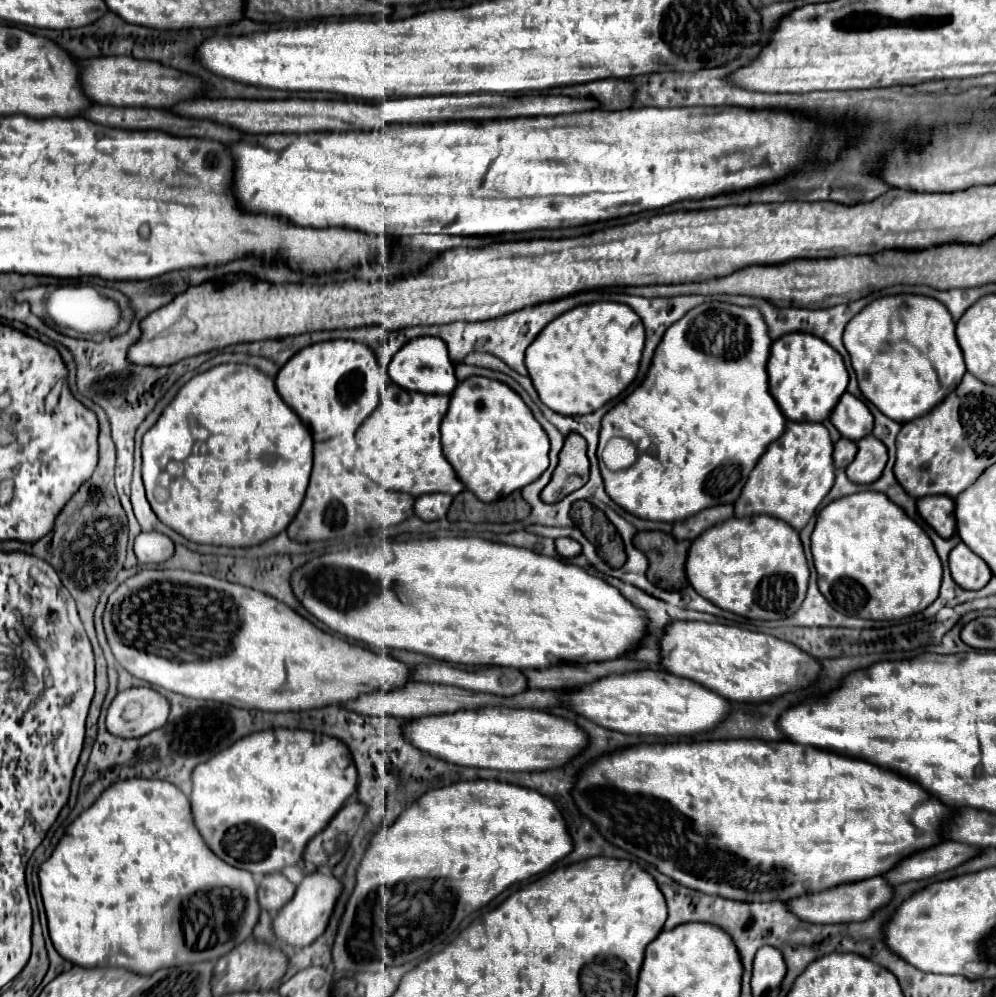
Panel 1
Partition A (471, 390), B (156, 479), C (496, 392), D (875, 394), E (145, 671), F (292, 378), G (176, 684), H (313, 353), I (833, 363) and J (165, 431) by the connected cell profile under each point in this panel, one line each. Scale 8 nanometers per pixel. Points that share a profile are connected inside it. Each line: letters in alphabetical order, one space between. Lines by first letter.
A C
B J
D
E G
F H
I

